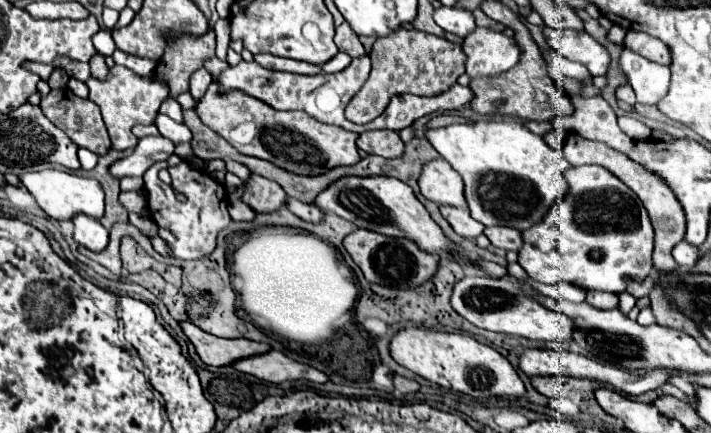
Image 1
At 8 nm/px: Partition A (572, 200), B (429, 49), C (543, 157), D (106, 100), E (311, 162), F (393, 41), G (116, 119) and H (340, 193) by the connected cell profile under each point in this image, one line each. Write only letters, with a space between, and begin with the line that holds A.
A
B F
C
D G
E
H

